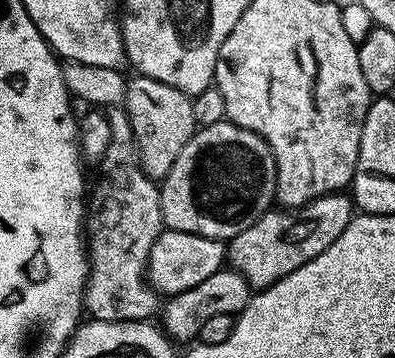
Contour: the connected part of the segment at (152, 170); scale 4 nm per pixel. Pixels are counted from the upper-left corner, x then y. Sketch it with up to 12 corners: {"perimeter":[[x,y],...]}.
{"perimeter":[[137,74],[122,106],[138,165],[163,181],[198,130],[192,96]]}

